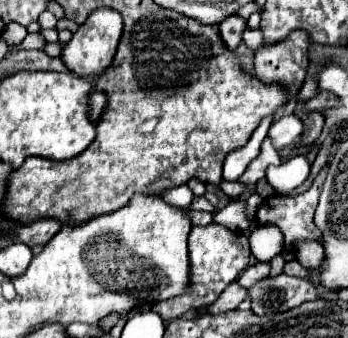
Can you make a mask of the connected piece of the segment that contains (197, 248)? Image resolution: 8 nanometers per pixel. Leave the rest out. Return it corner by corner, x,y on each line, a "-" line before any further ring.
211,223
207,227
193,227
191,229
189,257
191,257
191,287
189,287
189,291
185,295
173,297
169,301
161,301
161,303
151,307
165,321
177,319
177,317
185,315
187,311
199,309
199,305
211,305
221,295
221,291
229,283
233,283
241,271
247,269
251,251
249,251
249,241
245,235
239,235
223,225

